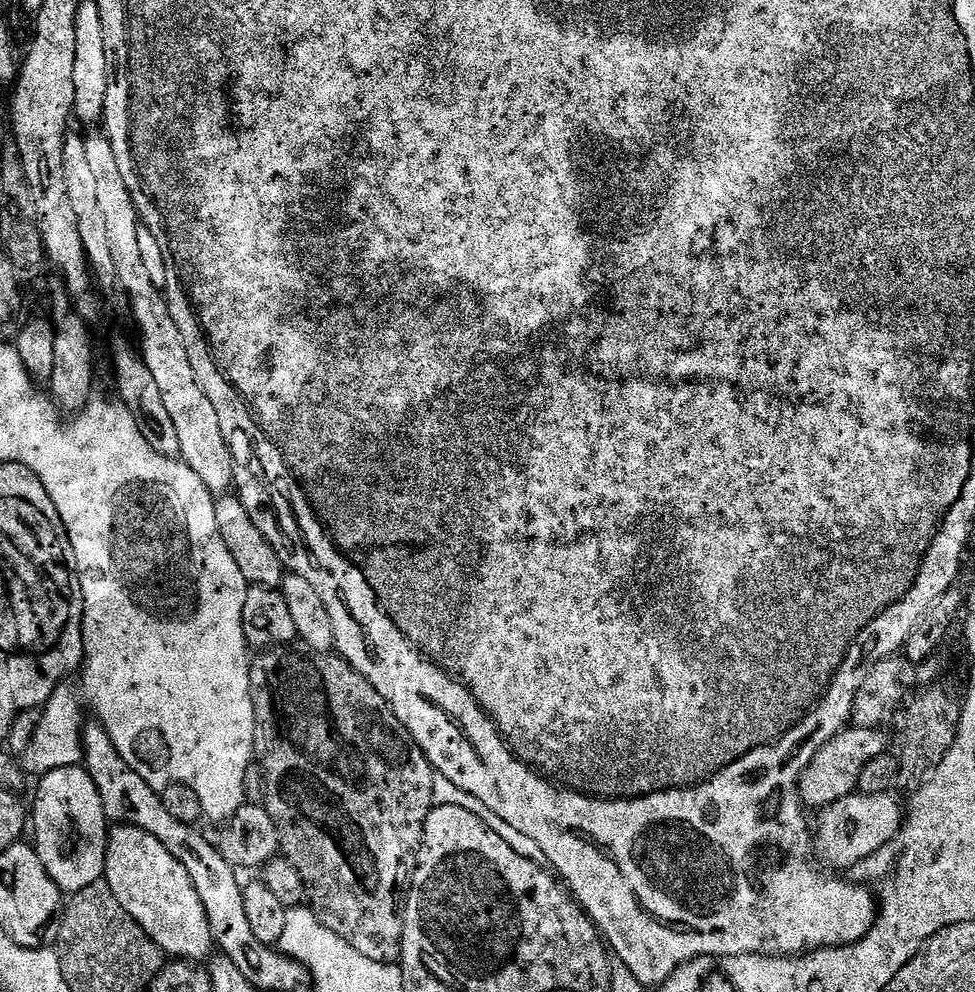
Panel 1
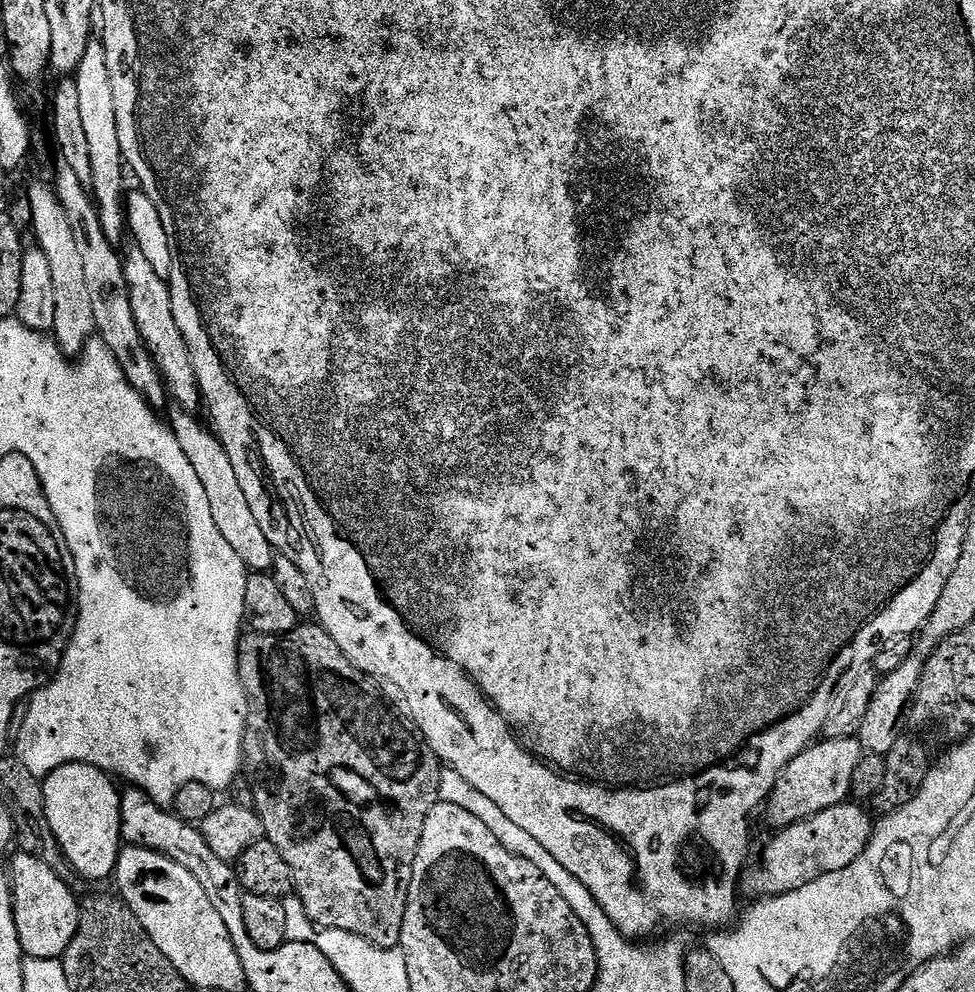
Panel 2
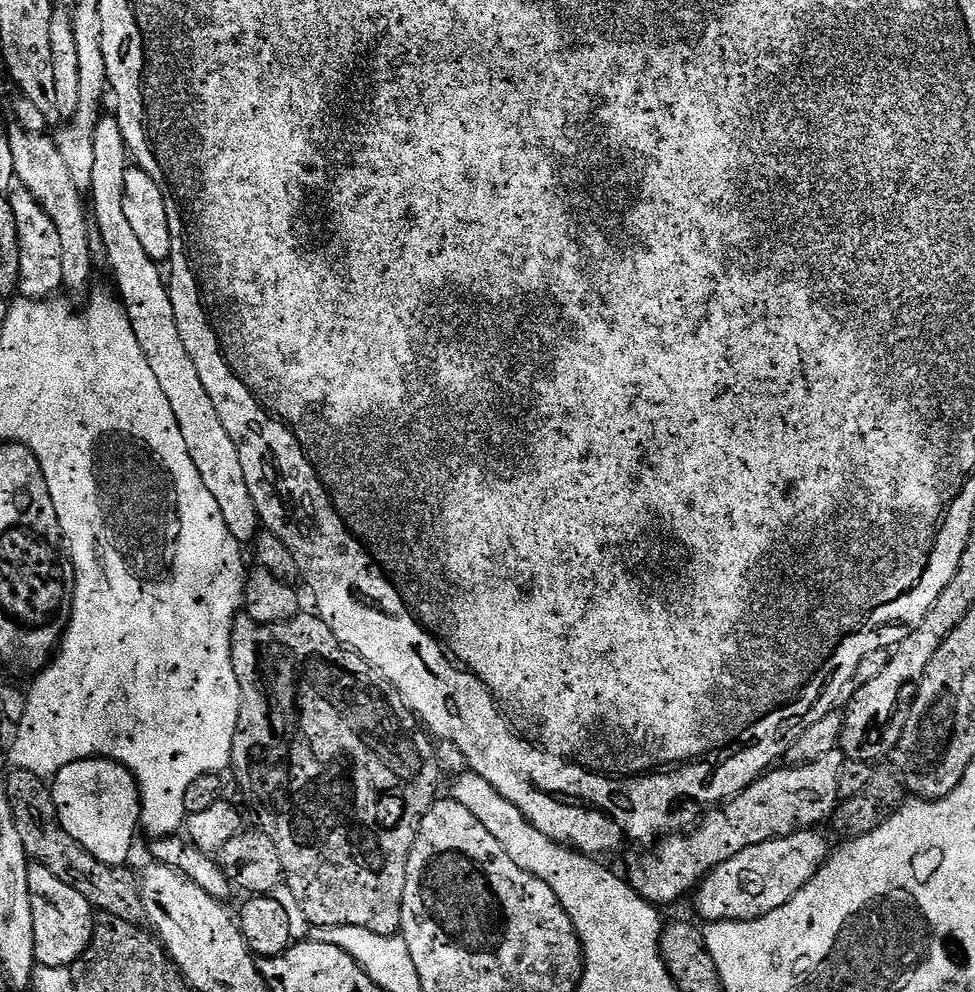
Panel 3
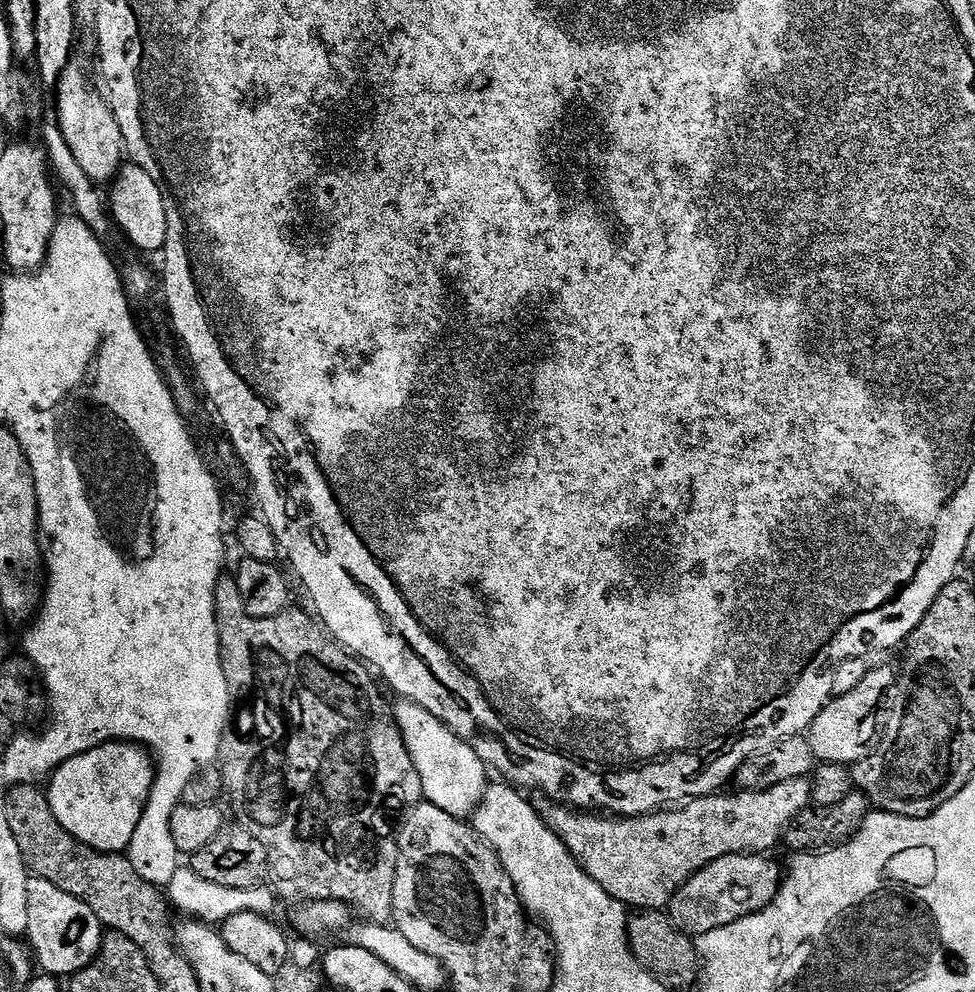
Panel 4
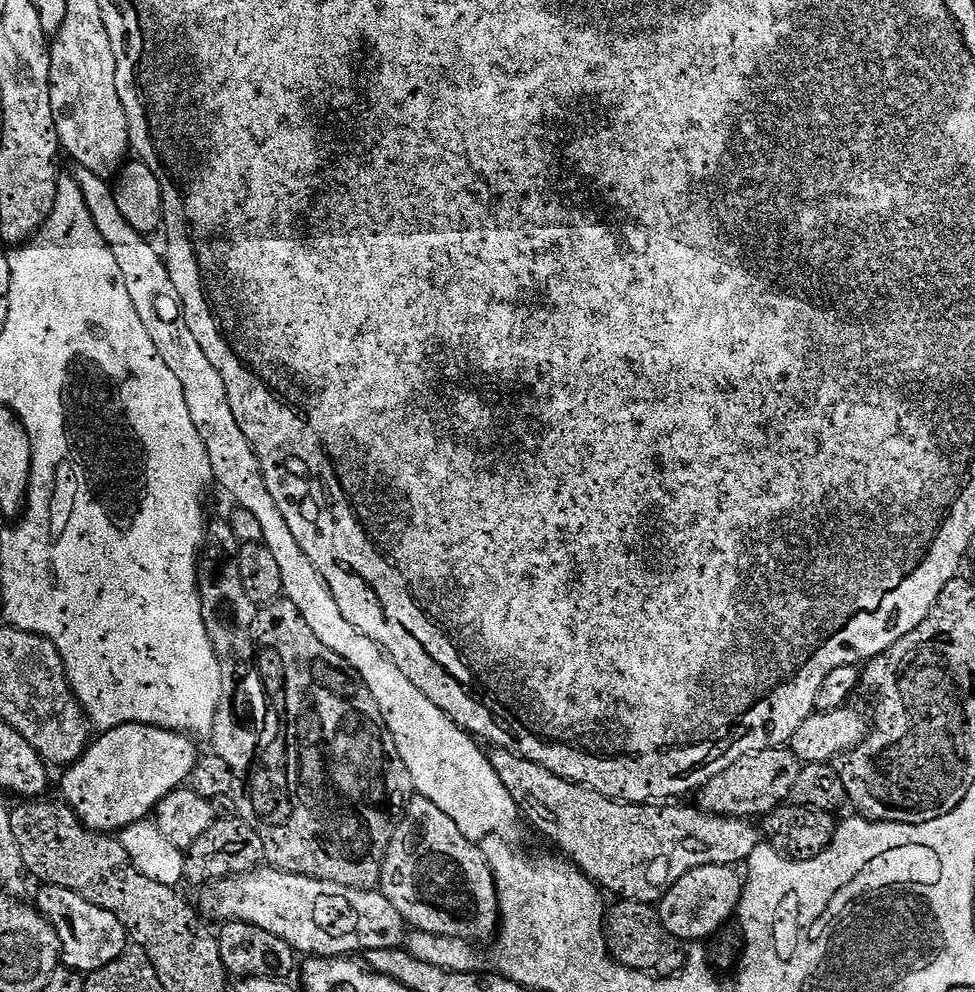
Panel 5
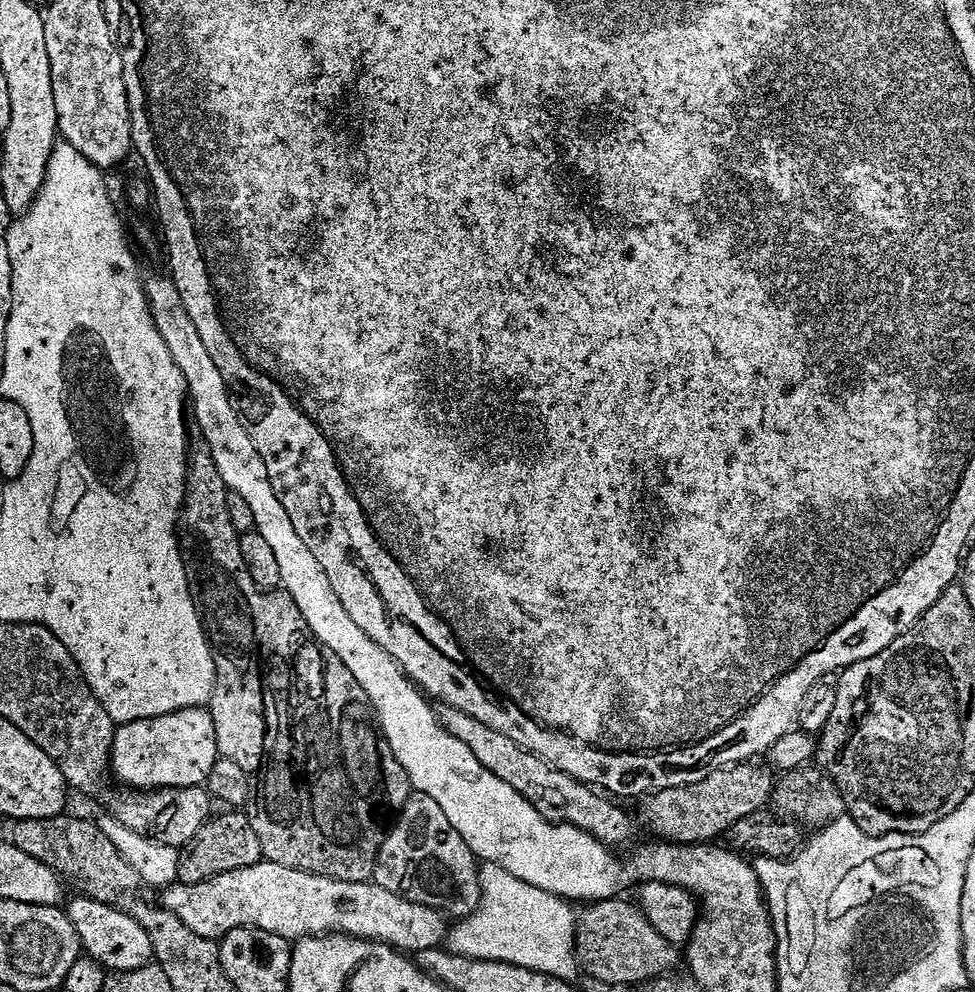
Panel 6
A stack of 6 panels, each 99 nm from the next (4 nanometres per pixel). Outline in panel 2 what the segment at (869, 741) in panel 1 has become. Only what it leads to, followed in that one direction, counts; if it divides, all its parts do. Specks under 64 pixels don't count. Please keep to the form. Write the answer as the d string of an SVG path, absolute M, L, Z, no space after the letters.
M824 738L821 741L821 744L813 742L798 751L776 779L772 793L766 801L768 820L773 824L773 829L788 828L822 810L830 810L830 806L845 803L851 797L850 782L854 778L858 762L862 762L866 755L864 748L856 738Z

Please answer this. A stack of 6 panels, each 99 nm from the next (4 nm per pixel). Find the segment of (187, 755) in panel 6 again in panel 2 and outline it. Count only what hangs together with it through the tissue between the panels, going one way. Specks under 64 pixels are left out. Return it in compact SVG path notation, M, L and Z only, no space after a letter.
M67 764L58 770L54 770L49 776L43 777L42 783L44 788L44 806L45 816L48 819L50 830L53 831L53 836L57 840L57 845L60 847L61 852L64 853L64 859L69 869L73 868L78 875L84 880L104 880L113 875L116 871L116 863L120 857L120 850L122 841L120 838L120 793L119 787L115 788L112 785L113 777L109 773L103 772L101 768L95 768L89 764Z

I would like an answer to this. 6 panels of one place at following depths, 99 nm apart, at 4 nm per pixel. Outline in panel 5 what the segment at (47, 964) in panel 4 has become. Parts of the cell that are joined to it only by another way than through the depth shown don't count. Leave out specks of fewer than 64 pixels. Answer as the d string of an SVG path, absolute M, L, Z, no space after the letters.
M49 884L41 889L34 904L56 927L63 967L73 968L81 974L97 972L102 966L114 962L114 958L118 958L130 947L128 931L122 922L118 922L110 910L102 910L100 903L82 898L74 890L66 890L62 886Z

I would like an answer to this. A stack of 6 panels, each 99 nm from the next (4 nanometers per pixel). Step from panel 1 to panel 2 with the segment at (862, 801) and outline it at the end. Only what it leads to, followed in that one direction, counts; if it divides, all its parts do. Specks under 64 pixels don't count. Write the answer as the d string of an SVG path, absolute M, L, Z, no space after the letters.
M845 802L838 806L830 806L830 810L822 810L802 822L791 824L788 828L779 829L775 833L776 837L765 846L764 857L761 858L756 873L752 877L750 877L751 875L747 877L746 888L749 888L754 894L753 897L756 898L781 896L790 894L794 890L822 878L822 874L834 874L834 870L846 870L846 866L853 864L858 858L858 854L862 854L866 850L872 837L873 813L871 811L868 813L864 808L867 807L856 802Z

